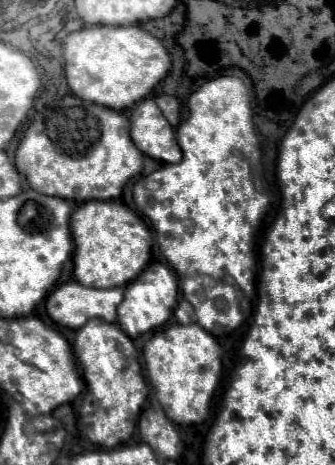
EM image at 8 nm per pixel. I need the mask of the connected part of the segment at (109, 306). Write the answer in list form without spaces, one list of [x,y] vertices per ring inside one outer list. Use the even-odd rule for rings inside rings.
[[[77,281],[59,285],[45,301],[47,315],[53,323],[69,329],[83,327],[89,319],[113,323],[115,309],[121,303],[123,289],[91,289]]]

